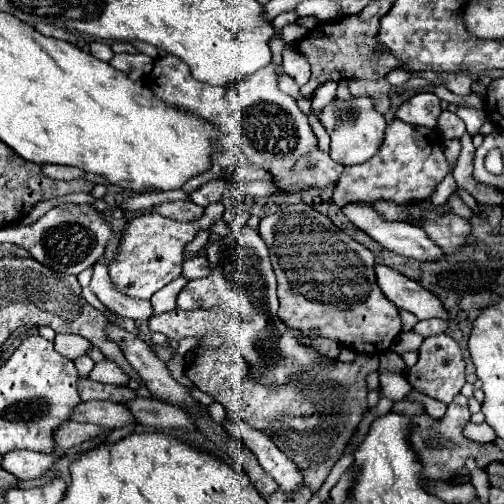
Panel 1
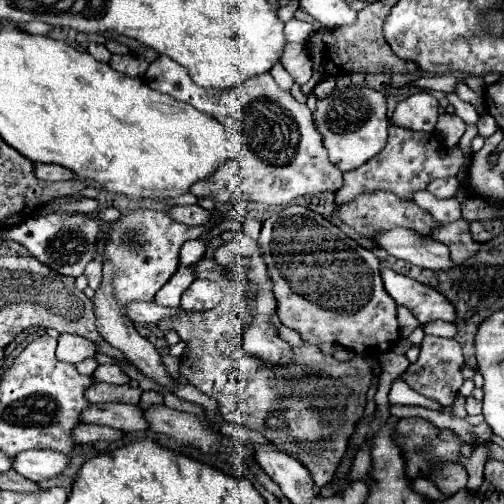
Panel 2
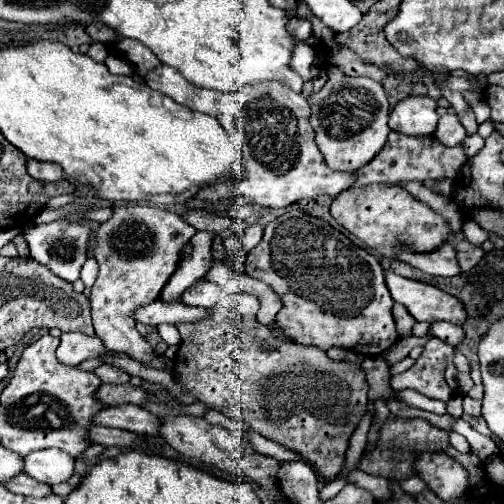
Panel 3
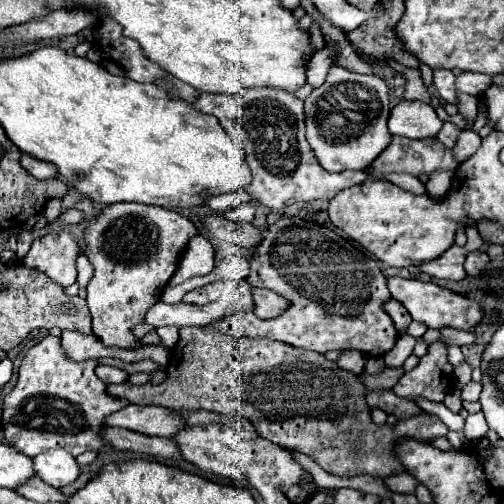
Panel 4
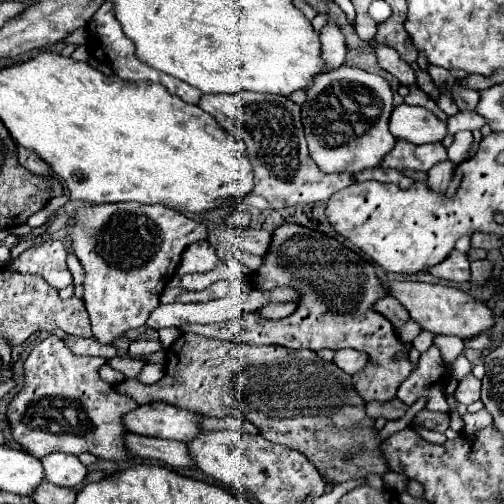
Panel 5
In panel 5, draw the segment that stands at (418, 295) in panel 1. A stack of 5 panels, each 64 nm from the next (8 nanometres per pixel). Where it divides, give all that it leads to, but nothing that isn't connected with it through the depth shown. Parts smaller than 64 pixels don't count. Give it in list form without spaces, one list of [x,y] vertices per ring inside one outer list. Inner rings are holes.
[[[392,280],[390,284],[392,296],[410,312],[412,320],[416,320],[424,330],[436,334],[454,334],[458,338],[470,338],[492,326],[492,312],[484,302],[474,300],[466,292],[458,288],[448,288],[442,284],[428,282],[408,282],[408,280]]]

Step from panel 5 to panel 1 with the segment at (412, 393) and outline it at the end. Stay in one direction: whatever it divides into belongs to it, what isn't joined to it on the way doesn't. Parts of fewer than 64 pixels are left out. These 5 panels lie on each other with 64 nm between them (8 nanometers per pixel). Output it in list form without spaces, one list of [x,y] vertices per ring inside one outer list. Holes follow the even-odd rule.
[[[436,334],[424,340],[424,344],[418,350],[418,362],[406,370],[406,380],[410,380],[412,388],[418,388],[420,392],[428,394],[430,398],[436,398],[444,404],[450,404],[456,394],[460,394],[464,386],[464,356],[460,352],[460,346],[456,340],[452,340],[446,334]]]

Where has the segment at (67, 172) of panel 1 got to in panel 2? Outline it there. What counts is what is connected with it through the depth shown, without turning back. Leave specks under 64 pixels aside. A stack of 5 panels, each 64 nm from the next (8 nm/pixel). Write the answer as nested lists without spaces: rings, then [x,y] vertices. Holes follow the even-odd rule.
[[[34,164],[36,166],[36,176],[46,182],[56,182],[56,180],[72,180],[76,174],[64,166],[58,164]]]

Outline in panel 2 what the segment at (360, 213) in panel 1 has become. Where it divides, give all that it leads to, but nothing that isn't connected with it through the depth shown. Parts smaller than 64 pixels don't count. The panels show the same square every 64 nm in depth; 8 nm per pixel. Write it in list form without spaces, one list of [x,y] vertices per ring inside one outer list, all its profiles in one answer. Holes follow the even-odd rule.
[[[390,228],[386,232],[374,234],[376,244],[382,246],[390,256],[402,258],[414,266],[422,268],[450,268],[450,252],[442,242],[422,236],[410,228]]]

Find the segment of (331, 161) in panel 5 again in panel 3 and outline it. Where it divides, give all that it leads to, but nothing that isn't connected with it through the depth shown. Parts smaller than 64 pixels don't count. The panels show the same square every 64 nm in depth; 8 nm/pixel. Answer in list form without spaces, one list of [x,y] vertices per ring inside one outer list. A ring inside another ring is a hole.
[[[338,68],[328,70],[328,82],[310,102],[312,114],[310,124],[316,132],[316,144],[324,154],[326,164],[332,170],[354,172],[368,164],[382,148],[390,134],[388,112],[390,104],[386,100],[382,84],[366,76],[346,76]]]

